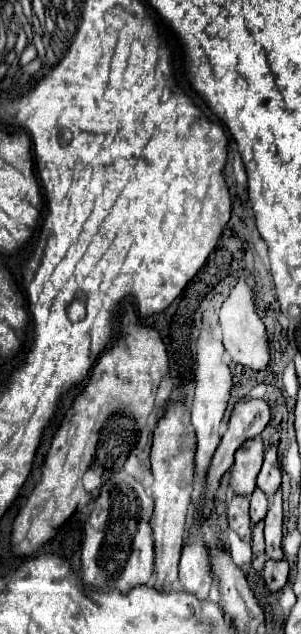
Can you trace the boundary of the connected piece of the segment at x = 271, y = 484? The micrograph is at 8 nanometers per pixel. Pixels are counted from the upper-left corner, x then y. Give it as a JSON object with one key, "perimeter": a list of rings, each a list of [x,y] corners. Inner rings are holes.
{"perimeter":[[[271,446],[265,452],[263,468],[257,476],[257,488],[263,490],[271,498],[279,490],[279,486],[281,486],[281,468],[279,468],[279,460],[277,460],[277,448]]]}

